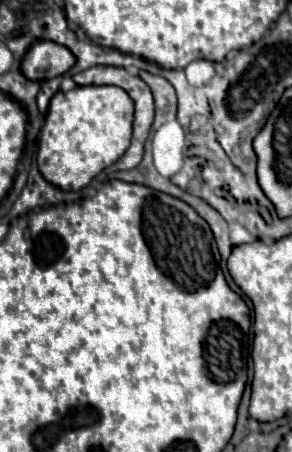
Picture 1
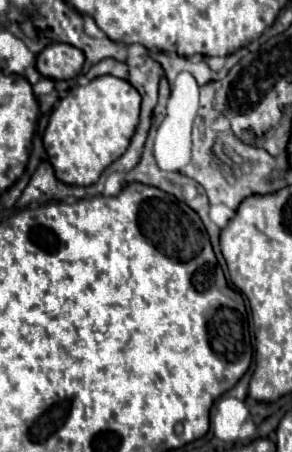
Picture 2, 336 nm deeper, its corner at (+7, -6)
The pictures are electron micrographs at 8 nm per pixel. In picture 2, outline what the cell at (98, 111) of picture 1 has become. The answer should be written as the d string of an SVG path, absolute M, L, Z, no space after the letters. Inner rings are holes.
M98 76L84 86L72 88L52 112L44 132L44 148L56 178L76 186L94 184L106 166L126 152L138 126L140 102L140 92L130 82L116 76Z

